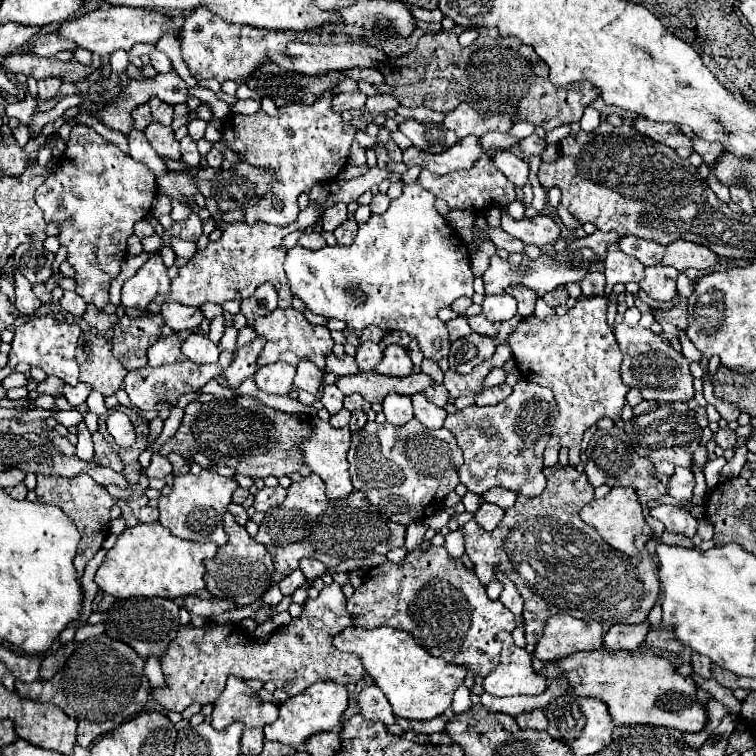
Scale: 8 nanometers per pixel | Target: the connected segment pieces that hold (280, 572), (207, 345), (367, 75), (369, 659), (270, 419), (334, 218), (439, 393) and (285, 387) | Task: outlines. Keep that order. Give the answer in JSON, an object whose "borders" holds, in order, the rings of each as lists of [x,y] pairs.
{"borders":[[[[312,473],[288,487],[282,505],[266,511],[266,519],[260,523],[254,539],[274,557],[274,579],[280,581],[298,567],[302,557],[318,559],[328,569],[334,569],[346,559],[362,559],[372,553],[386,555],[392,549],[404,547],[404,535],[404,525],[384,517],[362,491],[352,491],[350,497],[342,499],[328,499],[322,479]]],[[[192,333],[182,343],[182,353],[194,363],[214,363],[218,361],[218,345],[214,345],[206,335]]],[[[350,69],[350,71],[346,71],[346,75],[350,77],[350,79],[362,79],[362,81],[368,81],[368,83],[374,83],[374,85],[382,85],[382,83],[386,83],[386,79],[384,79],[384,75],[382,75],[382,71],[378,71],[378,69]]],[[[350,625],[334,637],[334,647],[360,657],[368,675],[384,691],[388,703],[394,709],[394,715],[404,719],[426,721],[442,715],[452,703],[454,689],[462,685],[466,675],[466,667],[432,657],[428,651],[416,645],[416,641],[406,631],[392,627],[364,629]]],[[[242,395],[234,399],[212,399],[208,403],[194,401],[184,407],[182,423],[176,435],[162,445],[160,455],[180,453],[190,459],[194,453],[204,453],[214,465],[230,467],[234,473],[248,475],[252,479],[260,477],[282,477],[296,473],[304,461],[298,451],[298,443],[302,437],[310,435],[310,419],[302,413],[282,413],[274,411],[254,397]]],[[[334,203],[332,207],[328,207],[320,219],[322,229],[324,231],[334,231],[338,225],[342,225],[348,219],[348,209],[346,203]]],[[[434,385],[434,387],[430,387],[430,389],[426,391],[426,397],[428,397],[428,401],[432,401],[432,403],[438,405],[438,407],[446,407],[446,403],[448,403],[448,393],[446,393],[446,387],[444,387],[444,385]]],[[[272,363],[264,365],[256,371],[254,381],[256,385],[266,391],[266,393],[276,393],[276,395],[288,395],[292,389],[292,379],[294,379],[296,367],[286,365],[286,363]]]]}

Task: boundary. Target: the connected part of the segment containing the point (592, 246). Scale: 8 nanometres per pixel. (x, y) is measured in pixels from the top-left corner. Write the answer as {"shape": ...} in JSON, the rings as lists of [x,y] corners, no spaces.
{"shape":[[[594,231],[592,235],[586,235],[582,239],[574,239],[564,253],[556,253],[554,257],[542,253],[538,259],[530,259],[528,255],[522,253],[512,253],[508,259],[500,259],[498,255],[490,257],[490,267],[486,269],[486,273],[482,275],[484,279],[484,287],[486,287],[486,295],[500,295],[504,293],[504,289],[508,285],[524,285],[530,287],[538,293],[538,297],[542,297],[544,293],[556,289],[558,285],[566,285],[566,283],[574,283],[580,281],[582,275],[586,273],[594,273],[594,271],[604,271],[604,261],[606,261],[606,253],[608,253],[608,245],[618,243],[622,235],[610,231]]]}

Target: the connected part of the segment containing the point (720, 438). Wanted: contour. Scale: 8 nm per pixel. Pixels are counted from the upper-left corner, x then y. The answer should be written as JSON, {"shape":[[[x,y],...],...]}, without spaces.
{"shape":[[[720,429],[716,435],[714,435],[716,443],[720,449],[734,449],[736,447],[736,433],[732,429]]]}

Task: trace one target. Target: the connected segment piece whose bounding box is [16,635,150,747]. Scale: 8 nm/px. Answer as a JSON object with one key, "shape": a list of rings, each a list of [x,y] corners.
{"shape":[[[100,635],[78,643],[66,665],[52,679],[38,679],[34,683],[16,681],[16,691],[26,699],[54,703],[68,717],[74,717],[78,721],[78,745],[90,747],[98,737],[114,731],[144,709],[150,697],[150,685],[142,673],[144,661],[126,643]]]}

